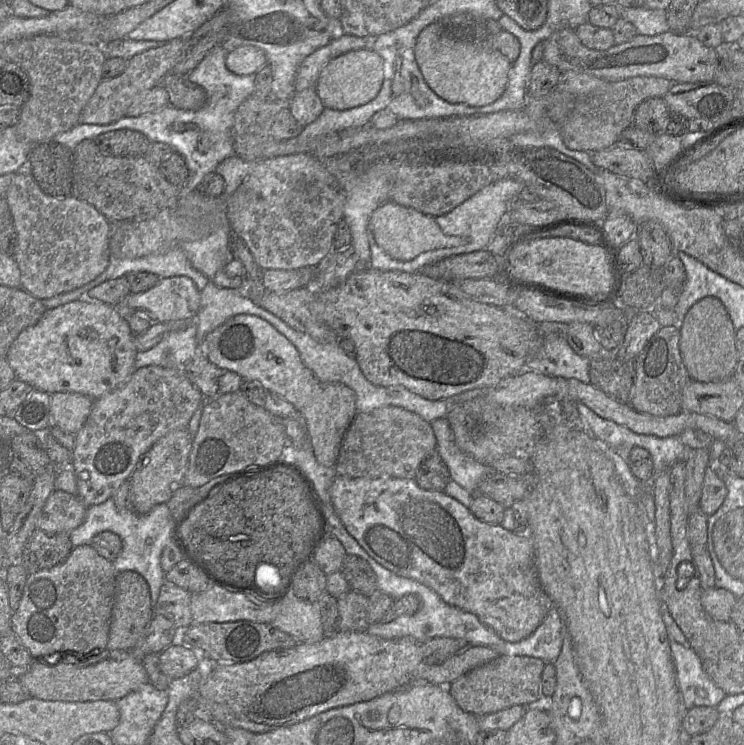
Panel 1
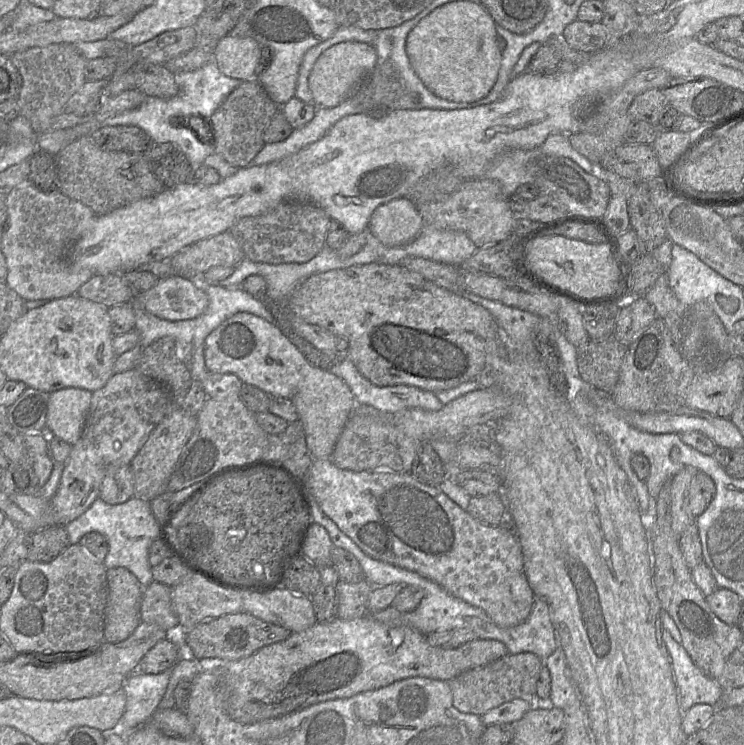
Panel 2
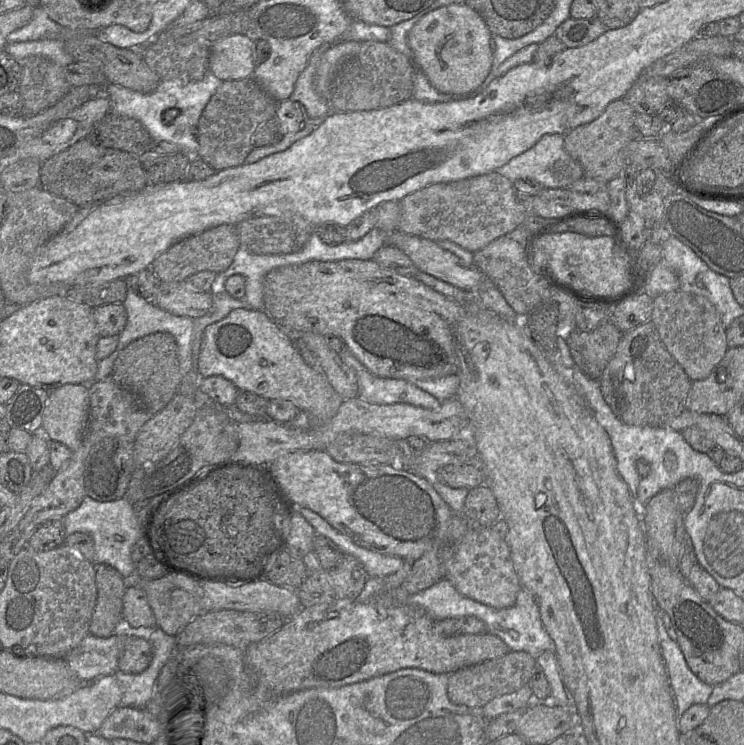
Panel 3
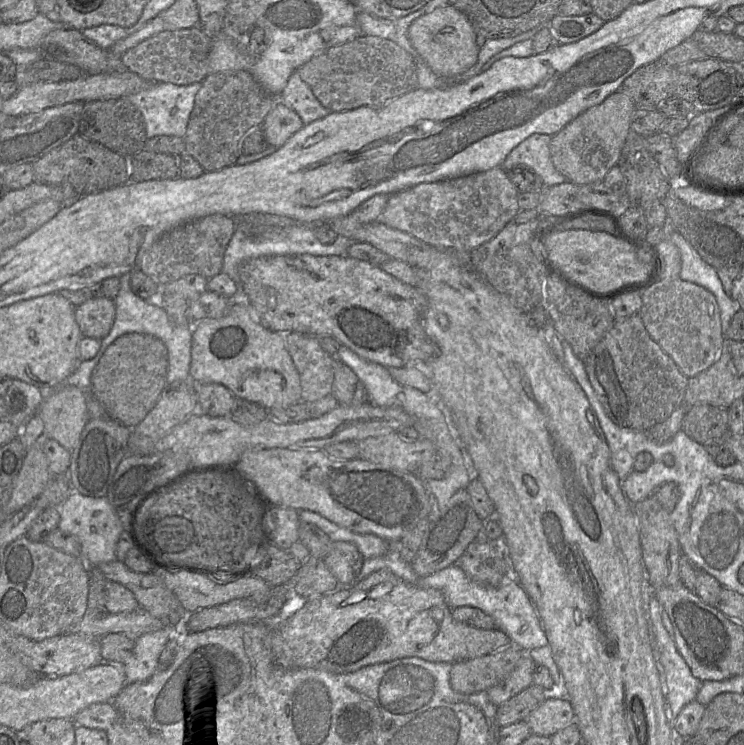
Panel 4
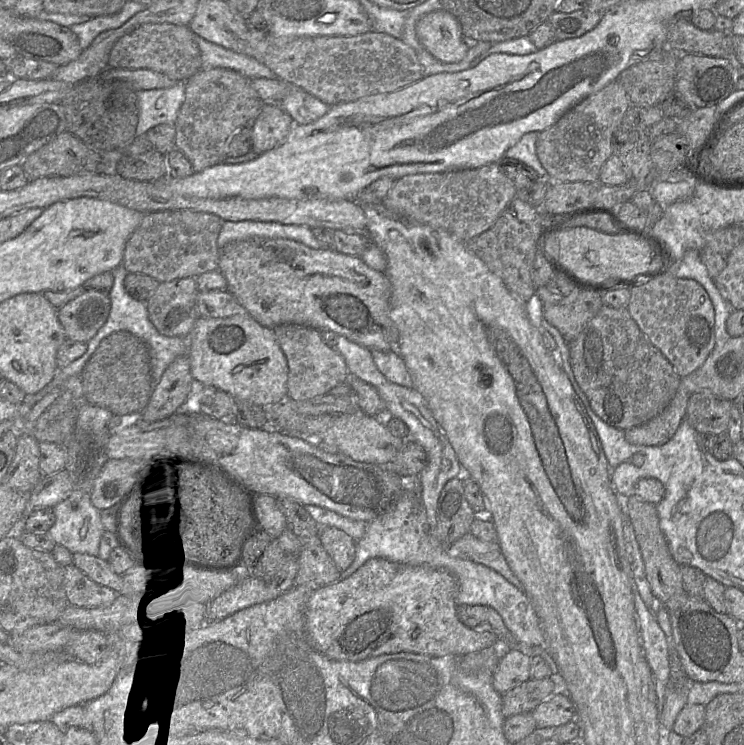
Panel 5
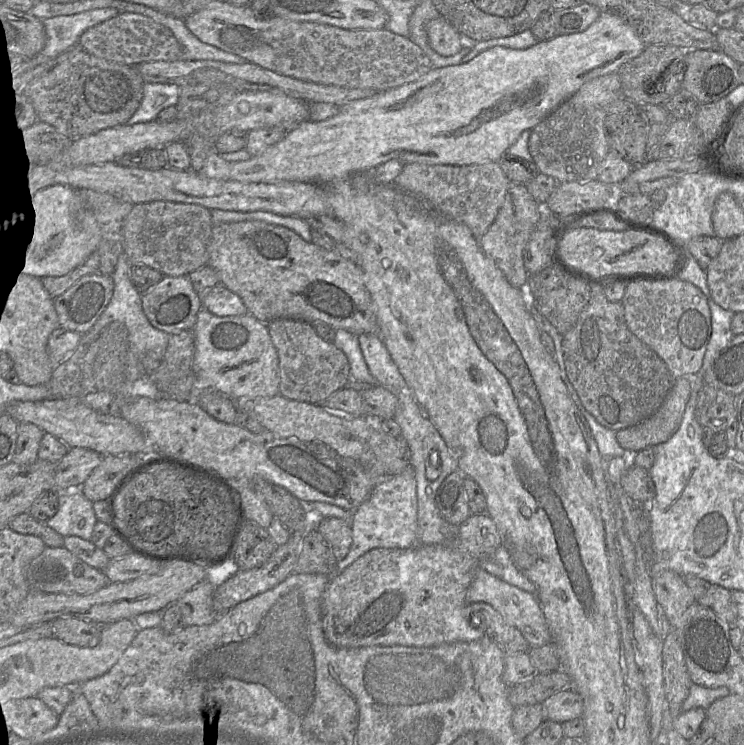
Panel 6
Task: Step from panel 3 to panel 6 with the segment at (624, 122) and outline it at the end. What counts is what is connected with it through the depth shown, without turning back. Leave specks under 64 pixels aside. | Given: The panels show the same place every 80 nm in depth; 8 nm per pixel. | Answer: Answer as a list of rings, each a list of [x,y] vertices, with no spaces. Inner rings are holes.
[[[608,74],[585,82],[576,93],[531,130],[529,152],[536,168],[558,183],[596,179],[598,168],[610,150],[604,120],[608,108],[622,97],[623,91],[617,74]]]

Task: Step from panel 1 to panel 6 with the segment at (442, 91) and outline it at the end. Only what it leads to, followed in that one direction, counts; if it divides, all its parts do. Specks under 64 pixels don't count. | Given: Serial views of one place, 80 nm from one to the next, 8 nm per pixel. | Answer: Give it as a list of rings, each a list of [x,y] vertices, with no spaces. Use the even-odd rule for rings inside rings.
[[[442,16],[429,22],[427,32],[430,46],[441,56],[452,56],[462,49],[460,33]]]

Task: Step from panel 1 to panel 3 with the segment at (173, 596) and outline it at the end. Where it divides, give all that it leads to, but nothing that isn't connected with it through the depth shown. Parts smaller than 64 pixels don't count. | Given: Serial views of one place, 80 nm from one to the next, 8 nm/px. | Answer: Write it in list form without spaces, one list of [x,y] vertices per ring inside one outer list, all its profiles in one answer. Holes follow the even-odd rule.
[[[128,586],[123,599],[123,618],[132,627],[156,628],[157,621],[146,593],[141,588]]]

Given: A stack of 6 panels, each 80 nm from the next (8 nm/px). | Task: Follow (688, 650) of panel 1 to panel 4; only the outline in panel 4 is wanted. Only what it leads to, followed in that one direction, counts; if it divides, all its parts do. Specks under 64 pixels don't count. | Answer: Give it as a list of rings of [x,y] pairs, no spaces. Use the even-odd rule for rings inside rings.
[[[647,575],[645,580],[644,607],[649,614],[649,618],[653,627],[653,639],[655,639],[656,644],[656,661],[664,686],[664,696],[667,704],[666,716],[673,728],[673,723],[679,715],[680,711],[688,703],[695,701],[695,698],[703,682],[694,677],[690,668],[678,652],[674,640],[666,631],[660,615],[662,608],[654,595],[654,590],[648,582]]]

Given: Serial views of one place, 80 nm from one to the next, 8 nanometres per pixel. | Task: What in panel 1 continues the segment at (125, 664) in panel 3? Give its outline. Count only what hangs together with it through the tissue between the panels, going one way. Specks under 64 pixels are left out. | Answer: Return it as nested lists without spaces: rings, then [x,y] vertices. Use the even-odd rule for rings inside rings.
[[[172,644],[159,653],[160,670],[170,680],[187,675],[202,661],[203,656],[185,644]]]

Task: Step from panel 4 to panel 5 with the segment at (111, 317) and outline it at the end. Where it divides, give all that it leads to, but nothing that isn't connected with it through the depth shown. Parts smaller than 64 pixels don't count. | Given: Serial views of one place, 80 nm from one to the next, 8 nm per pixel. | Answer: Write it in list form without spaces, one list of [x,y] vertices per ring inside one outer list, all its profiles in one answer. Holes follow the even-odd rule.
[[[87,290],[58,308],[57,314],[67,338],[88,342],[106,323],[110,310],[109,293]]]

